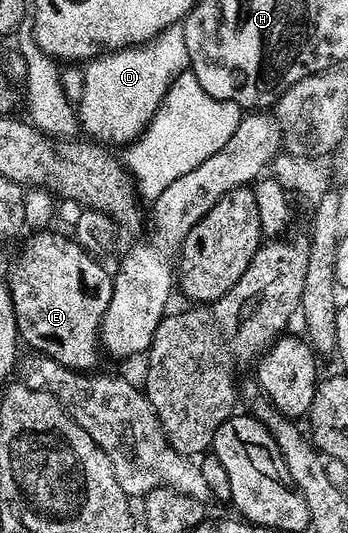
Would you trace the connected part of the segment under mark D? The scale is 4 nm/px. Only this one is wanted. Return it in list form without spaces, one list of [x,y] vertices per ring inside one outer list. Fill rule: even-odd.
[[[182,25],[165,28],[156,38],[142,42],[140,46],[126,46],[124,50],[113,50],[110,54],[100,54],[90,59],[82,67],[84,91],[77,103],[77,117],[82,133],[88,139],[108,147],[126,147],[135,141],[150,124],[157,112],[167,89],[186,71],[191,64],[191,49],[185,44]]]

